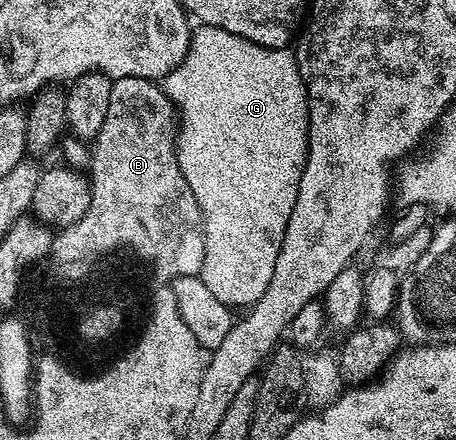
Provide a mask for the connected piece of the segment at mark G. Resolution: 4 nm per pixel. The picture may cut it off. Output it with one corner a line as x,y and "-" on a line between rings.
196,25
191,31
191,43
185,60
177,68
173,68
161,79
163,91
177,111
177,153
179,167
193,188
193,196
197,196
197,204
203,217
205,232
205,264
202,280
208,285
210,292
219,301
230,308
250,308
255,301
262,298
265,288
269,288
269,280
273,280
273,264
277,264
277,256
281,252
281,240
285,236
285,228
289,224
289,216
293,212
293,204
297,200
297,192
301,184
301,172
307,162
307,129
309,128
309,112
307,111
307,89
301,80
299,65
290,49
270,50
261,44
253,44
233,32
225,32
225,28

